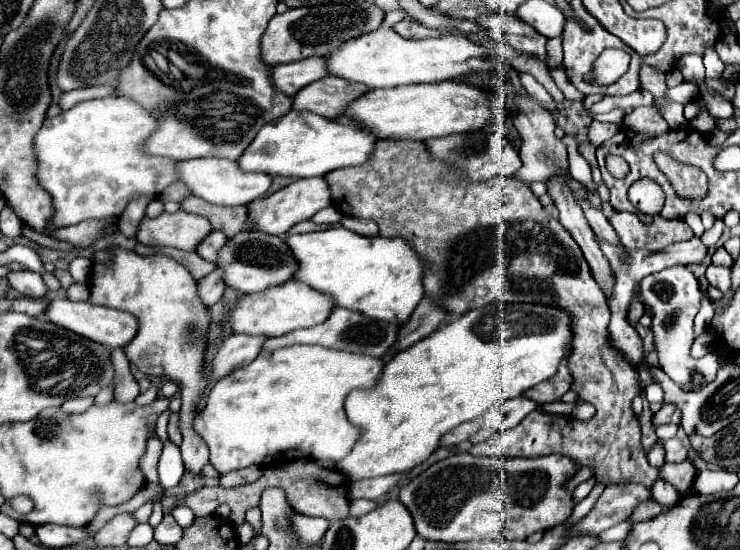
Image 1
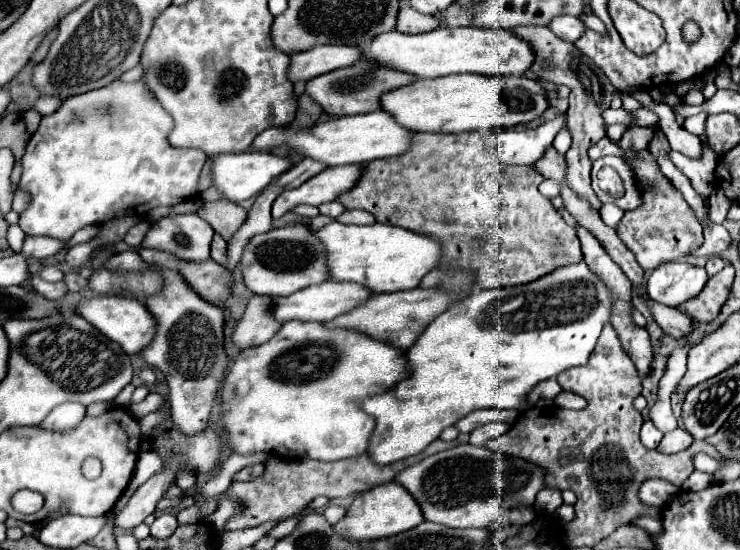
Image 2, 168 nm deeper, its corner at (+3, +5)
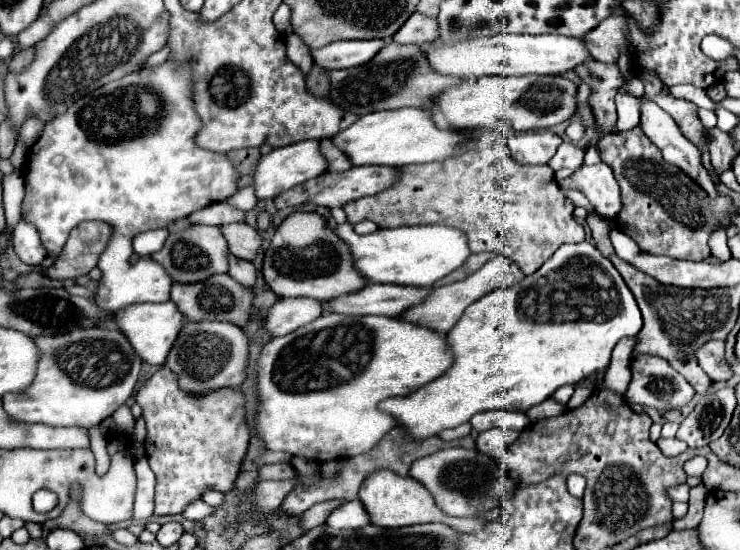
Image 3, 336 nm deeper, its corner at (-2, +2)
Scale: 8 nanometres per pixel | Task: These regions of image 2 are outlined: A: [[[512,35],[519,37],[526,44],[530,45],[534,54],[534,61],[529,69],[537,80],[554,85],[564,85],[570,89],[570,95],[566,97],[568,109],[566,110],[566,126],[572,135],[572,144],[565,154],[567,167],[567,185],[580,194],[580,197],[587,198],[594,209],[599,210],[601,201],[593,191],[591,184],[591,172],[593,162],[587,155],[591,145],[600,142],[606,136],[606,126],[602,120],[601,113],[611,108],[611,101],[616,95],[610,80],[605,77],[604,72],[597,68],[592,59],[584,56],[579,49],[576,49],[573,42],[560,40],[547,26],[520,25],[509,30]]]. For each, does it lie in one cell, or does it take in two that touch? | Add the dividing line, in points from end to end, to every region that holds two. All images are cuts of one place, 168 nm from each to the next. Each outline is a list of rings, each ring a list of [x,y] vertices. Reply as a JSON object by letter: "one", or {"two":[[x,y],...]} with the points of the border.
{"A":"one"}

